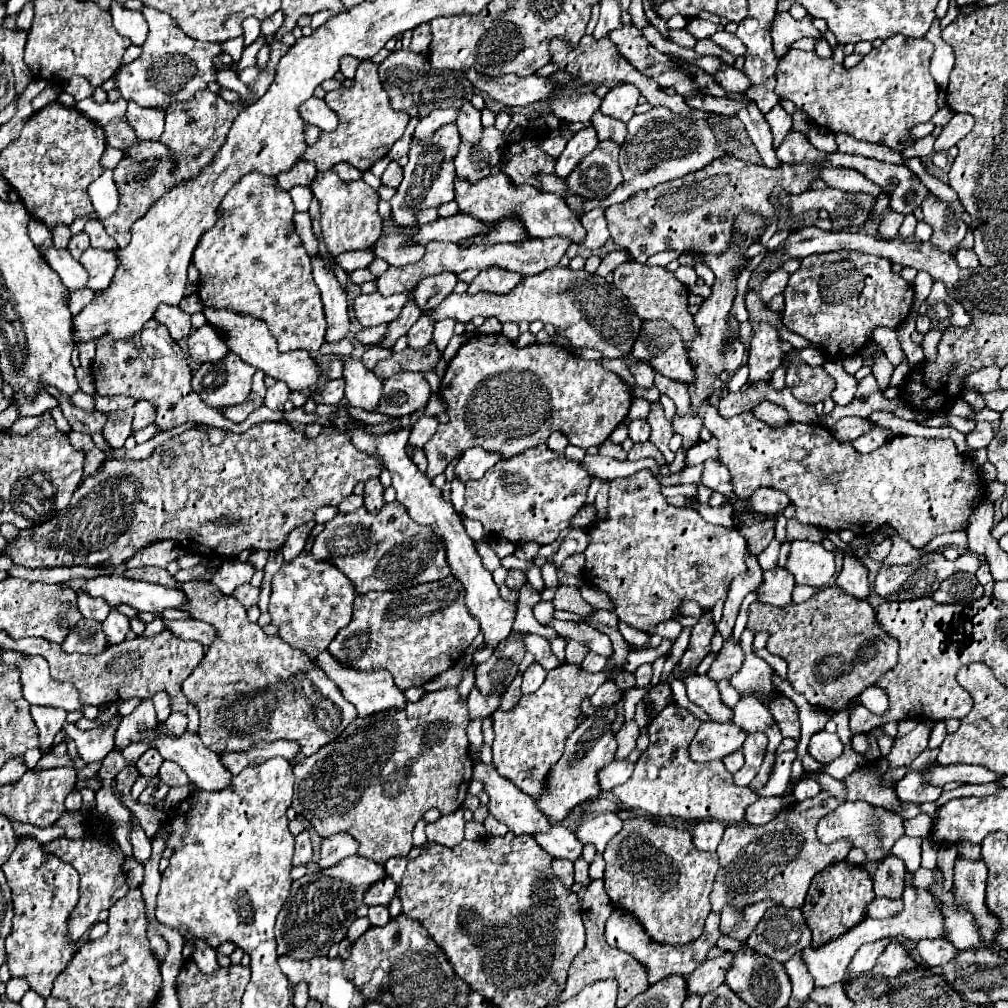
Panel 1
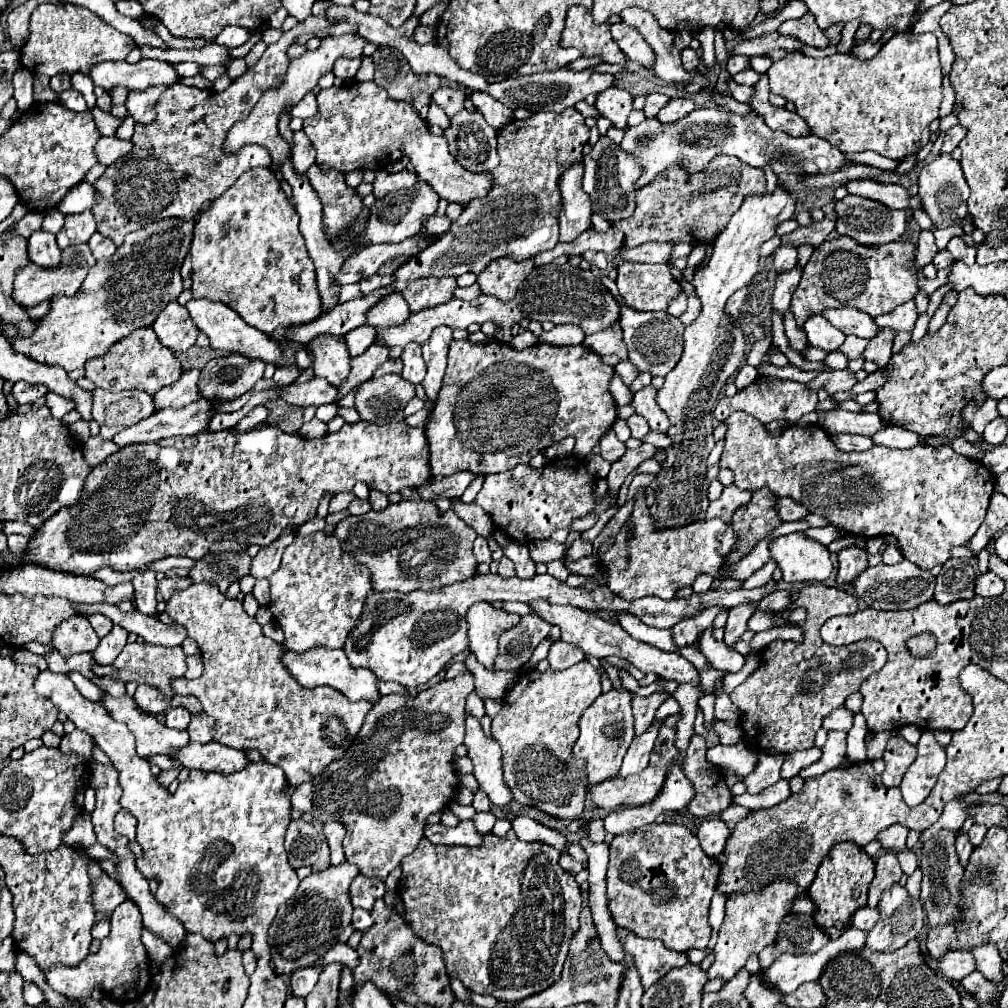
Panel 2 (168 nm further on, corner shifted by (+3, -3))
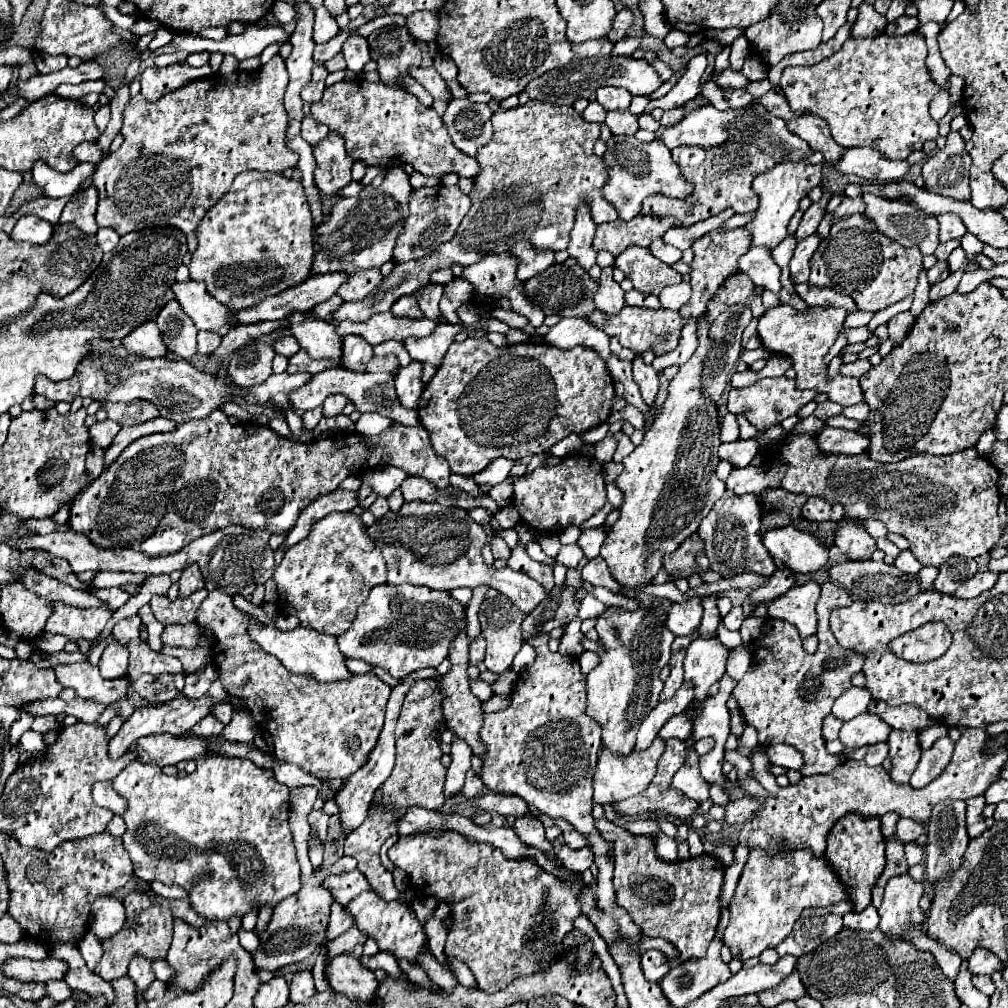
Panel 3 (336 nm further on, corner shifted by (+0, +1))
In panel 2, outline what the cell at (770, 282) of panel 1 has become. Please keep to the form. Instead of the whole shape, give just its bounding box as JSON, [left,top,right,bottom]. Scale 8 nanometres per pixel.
[775,245,797,275]

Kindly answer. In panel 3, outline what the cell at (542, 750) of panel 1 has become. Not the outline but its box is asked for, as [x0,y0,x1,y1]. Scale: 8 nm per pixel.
[480,651,640,951]

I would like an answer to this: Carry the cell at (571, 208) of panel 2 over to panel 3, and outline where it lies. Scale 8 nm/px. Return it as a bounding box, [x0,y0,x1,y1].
[568,205,598,271]

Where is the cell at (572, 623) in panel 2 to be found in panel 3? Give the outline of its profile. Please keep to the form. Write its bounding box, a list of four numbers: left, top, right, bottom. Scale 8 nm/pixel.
[368,501,544,613]

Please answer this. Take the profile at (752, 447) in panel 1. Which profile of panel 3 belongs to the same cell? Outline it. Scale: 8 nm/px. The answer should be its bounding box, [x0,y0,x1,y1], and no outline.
[776,435,1002,567]

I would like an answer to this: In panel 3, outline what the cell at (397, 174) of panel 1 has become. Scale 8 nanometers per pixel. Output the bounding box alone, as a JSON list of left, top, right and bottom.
[410,173,440,189]

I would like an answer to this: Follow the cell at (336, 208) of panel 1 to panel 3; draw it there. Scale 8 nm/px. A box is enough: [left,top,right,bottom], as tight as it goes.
[312,133,354,195]

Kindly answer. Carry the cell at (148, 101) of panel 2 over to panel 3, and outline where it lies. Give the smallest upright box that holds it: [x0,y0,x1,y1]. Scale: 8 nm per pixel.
[140,65,212,101]

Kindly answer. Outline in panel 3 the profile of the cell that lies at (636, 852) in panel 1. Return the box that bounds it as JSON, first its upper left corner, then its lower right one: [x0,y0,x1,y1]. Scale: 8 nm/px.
[594,819,724,967]

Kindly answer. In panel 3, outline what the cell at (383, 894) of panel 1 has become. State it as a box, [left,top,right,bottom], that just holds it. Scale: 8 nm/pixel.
[322,869,370,905]

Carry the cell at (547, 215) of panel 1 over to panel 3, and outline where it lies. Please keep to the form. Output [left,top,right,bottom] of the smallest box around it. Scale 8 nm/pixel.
[312,77,480,177]

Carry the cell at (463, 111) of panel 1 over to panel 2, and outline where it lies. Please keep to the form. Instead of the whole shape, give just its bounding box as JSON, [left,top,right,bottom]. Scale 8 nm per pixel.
[433,87,465,117]

